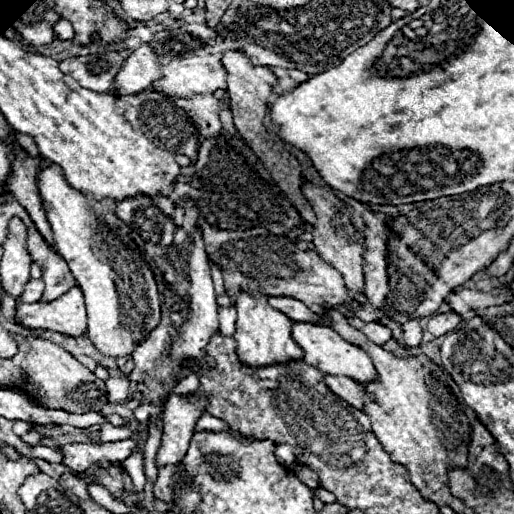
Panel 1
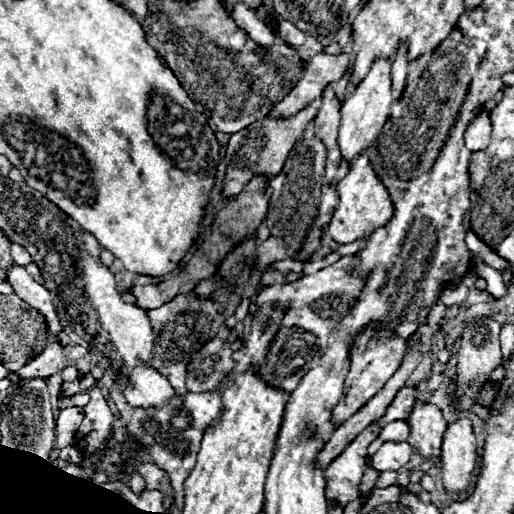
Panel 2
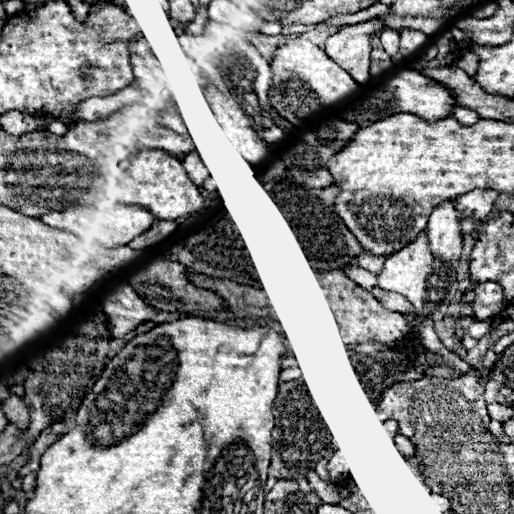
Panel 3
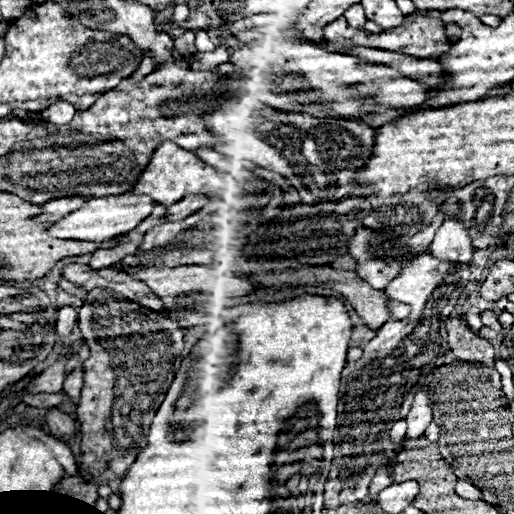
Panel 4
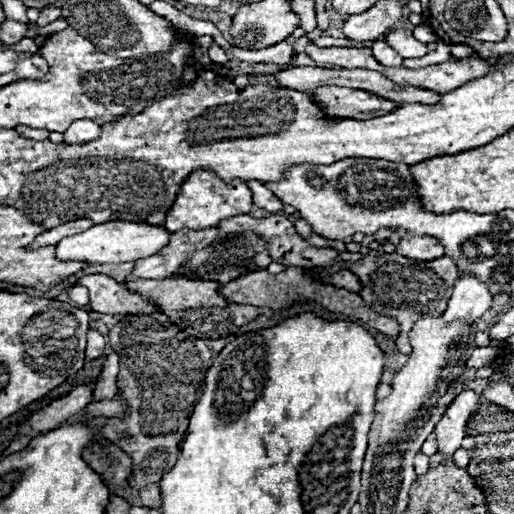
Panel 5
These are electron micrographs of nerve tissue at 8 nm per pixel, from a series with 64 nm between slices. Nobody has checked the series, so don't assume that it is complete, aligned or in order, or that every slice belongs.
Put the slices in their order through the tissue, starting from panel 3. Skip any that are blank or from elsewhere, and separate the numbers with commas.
3, 1, 4, 2, 5

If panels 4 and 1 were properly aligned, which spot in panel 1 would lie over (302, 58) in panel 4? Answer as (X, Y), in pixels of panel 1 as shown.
(101, 301)

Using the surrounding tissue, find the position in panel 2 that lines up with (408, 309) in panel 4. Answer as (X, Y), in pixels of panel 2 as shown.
(119, 325)

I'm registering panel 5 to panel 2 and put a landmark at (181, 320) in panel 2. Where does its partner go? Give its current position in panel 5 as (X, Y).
(396, 295)

